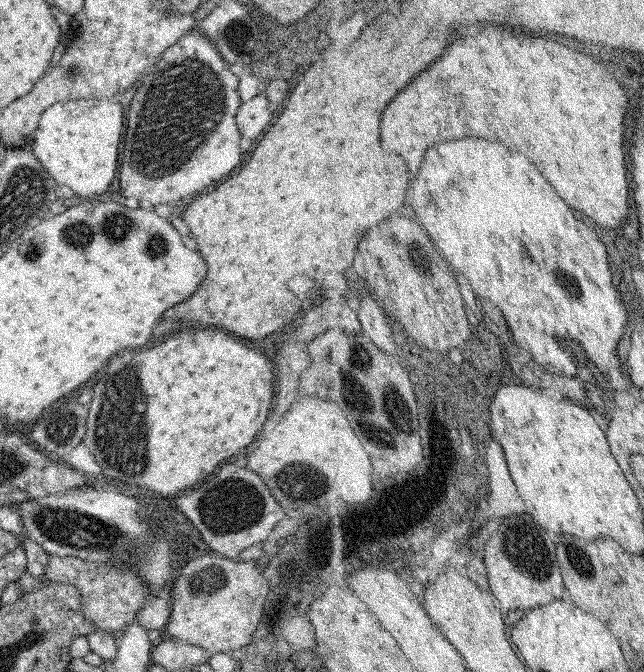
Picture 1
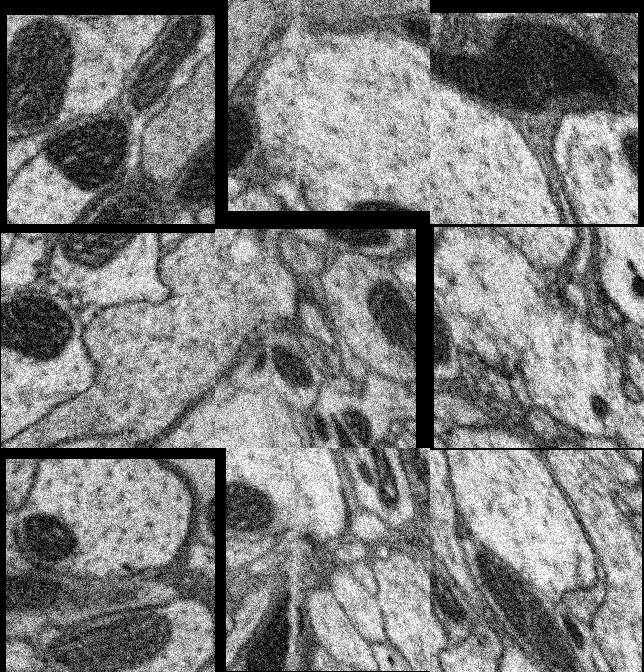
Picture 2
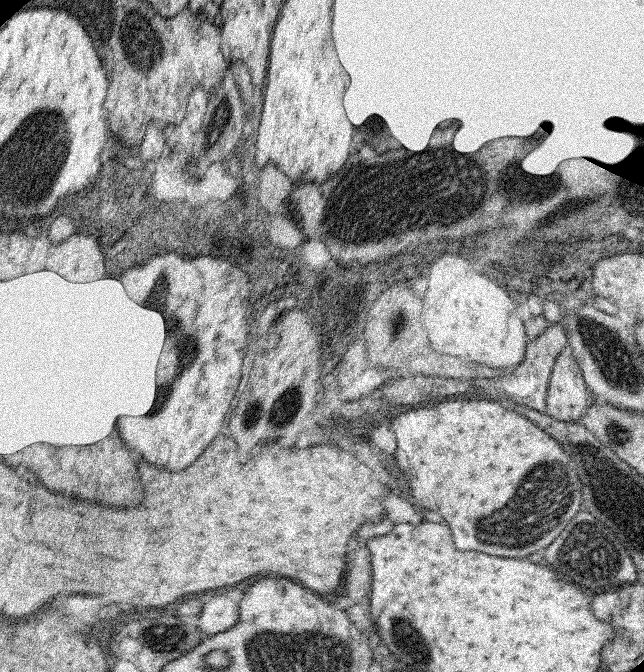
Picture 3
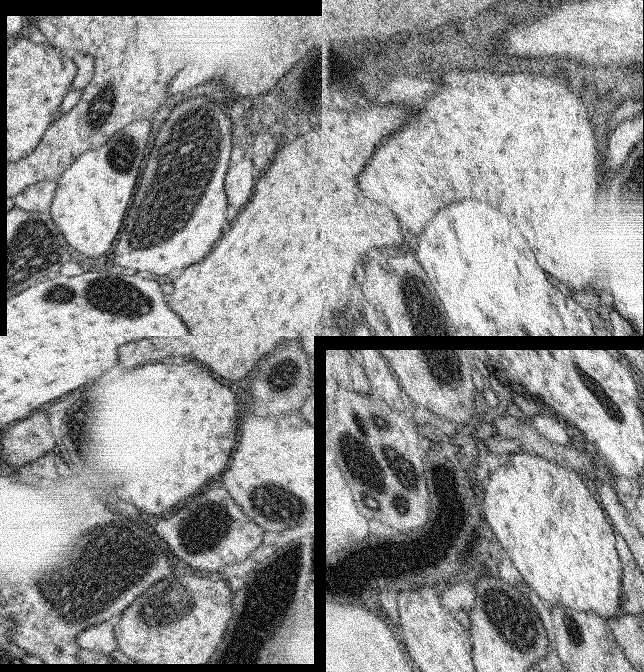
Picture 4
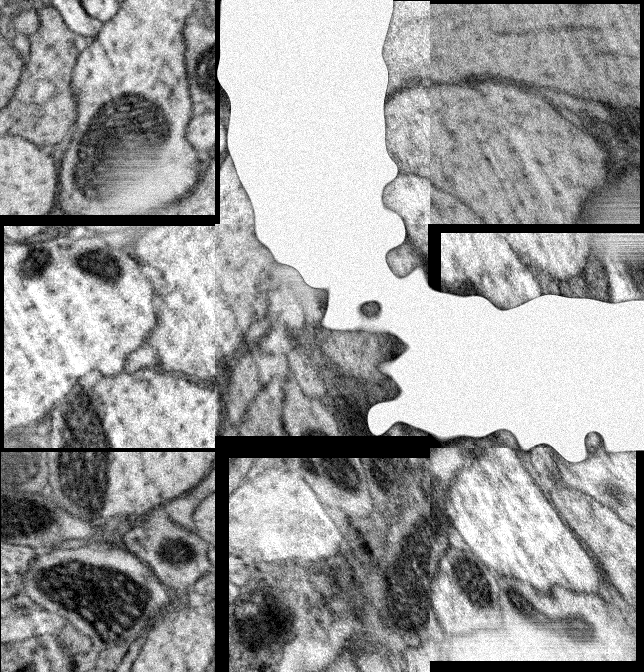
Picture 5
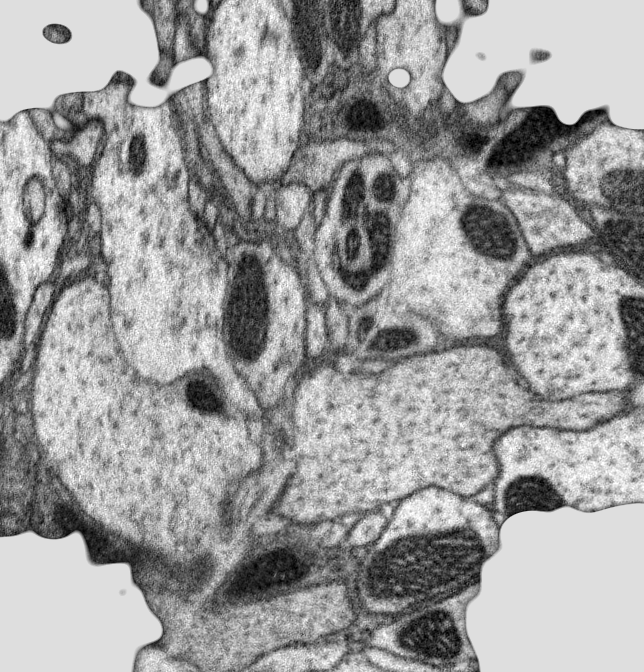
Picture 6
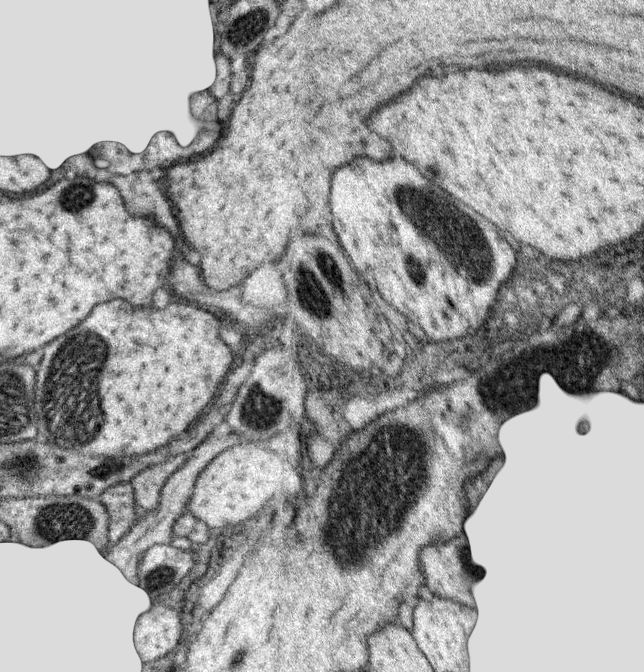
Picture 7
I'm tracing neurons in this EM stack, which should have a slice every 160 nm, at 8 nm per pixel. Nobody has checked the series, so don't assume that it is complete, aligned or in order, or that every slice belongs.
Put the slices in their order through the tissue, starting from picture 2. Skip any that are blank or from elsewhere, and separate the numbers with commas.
2, 6, 4, 1, 5, 3, 7

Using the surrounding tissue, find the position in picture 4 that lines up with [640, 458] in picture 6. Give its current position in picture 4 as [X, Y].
[29, 360]

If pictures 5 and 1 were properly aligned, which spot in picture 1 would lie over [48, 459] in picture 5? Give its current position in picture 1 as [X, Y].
[90, 409]

